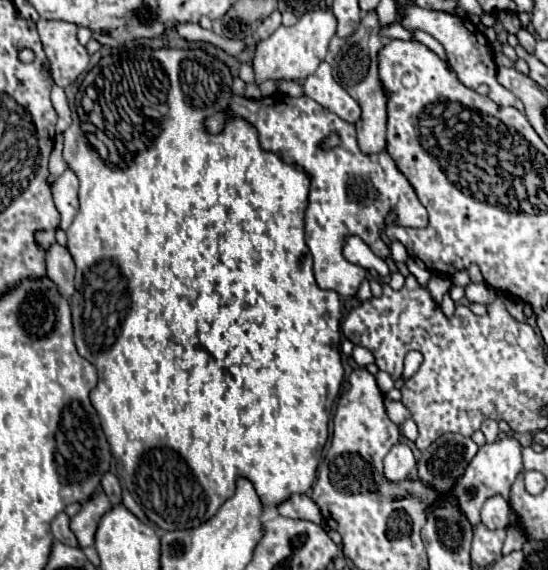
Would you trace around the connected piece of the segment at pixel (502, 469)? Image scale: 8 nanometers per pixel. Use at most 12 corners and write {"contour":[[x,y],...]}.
{"contour":[[515,437],[479,447],[455,485],[459,507],[479,523],[485,499],[509,497],[523,472]]}

